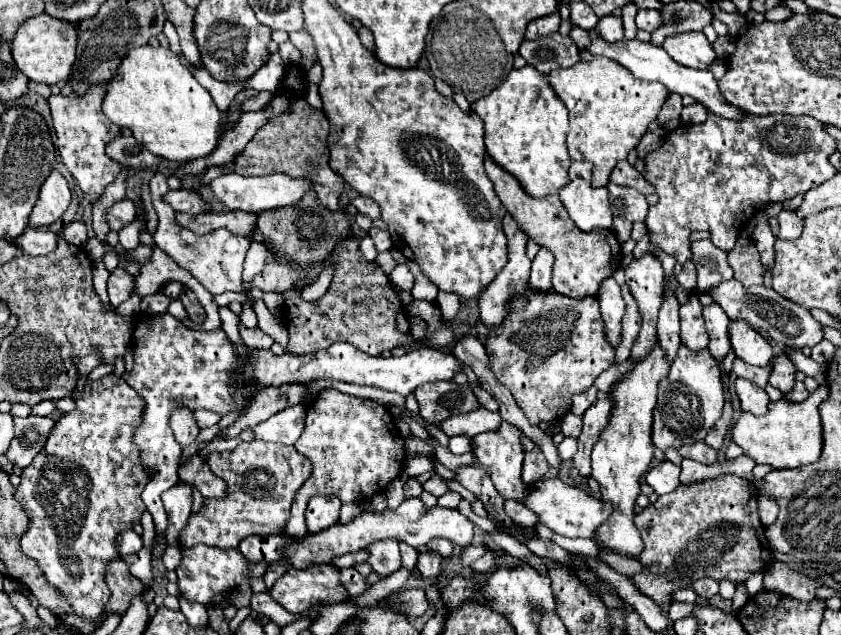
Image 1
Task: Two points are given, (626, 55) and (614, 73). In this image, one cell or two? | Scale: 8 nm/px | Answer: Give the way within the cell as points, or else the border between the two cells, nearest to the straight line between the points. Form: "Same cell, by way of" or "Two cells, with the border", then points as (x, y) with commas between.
Two cells, with the border (585, 49), (595, 55), (608, 57), (620, 63), (623, 67), (629, 69), (638, 80), (662, 83), (670, 93)

